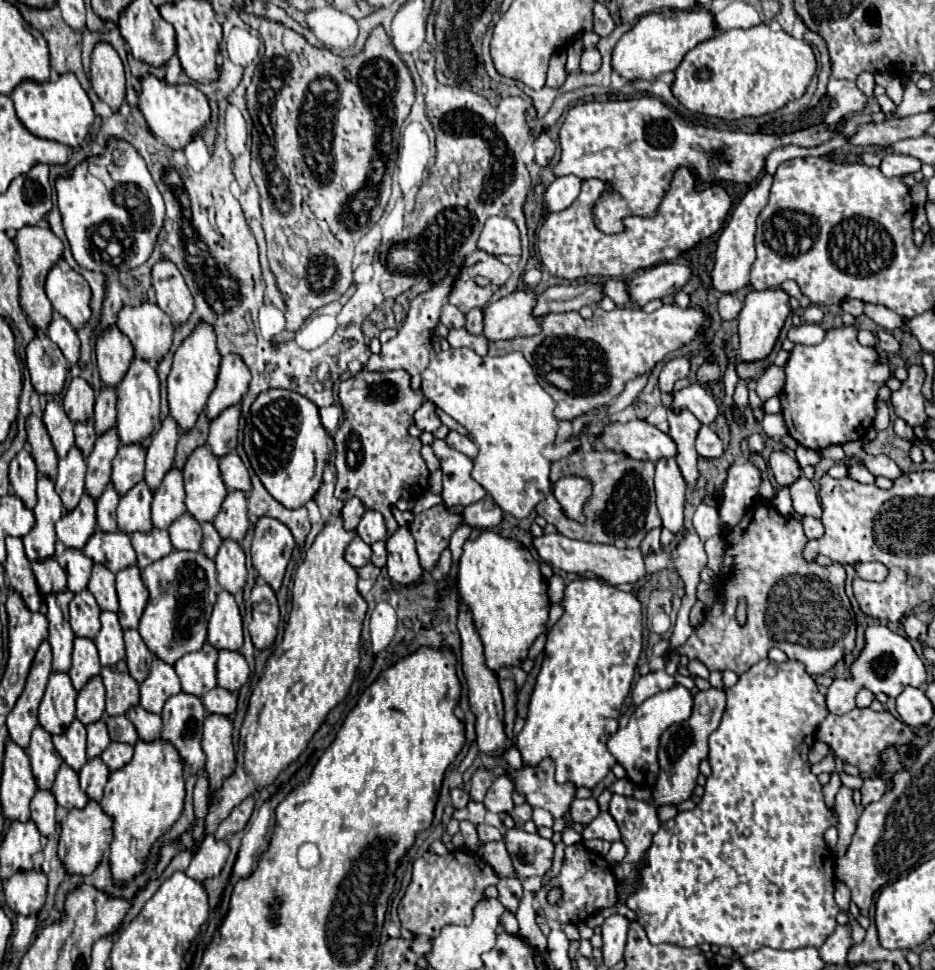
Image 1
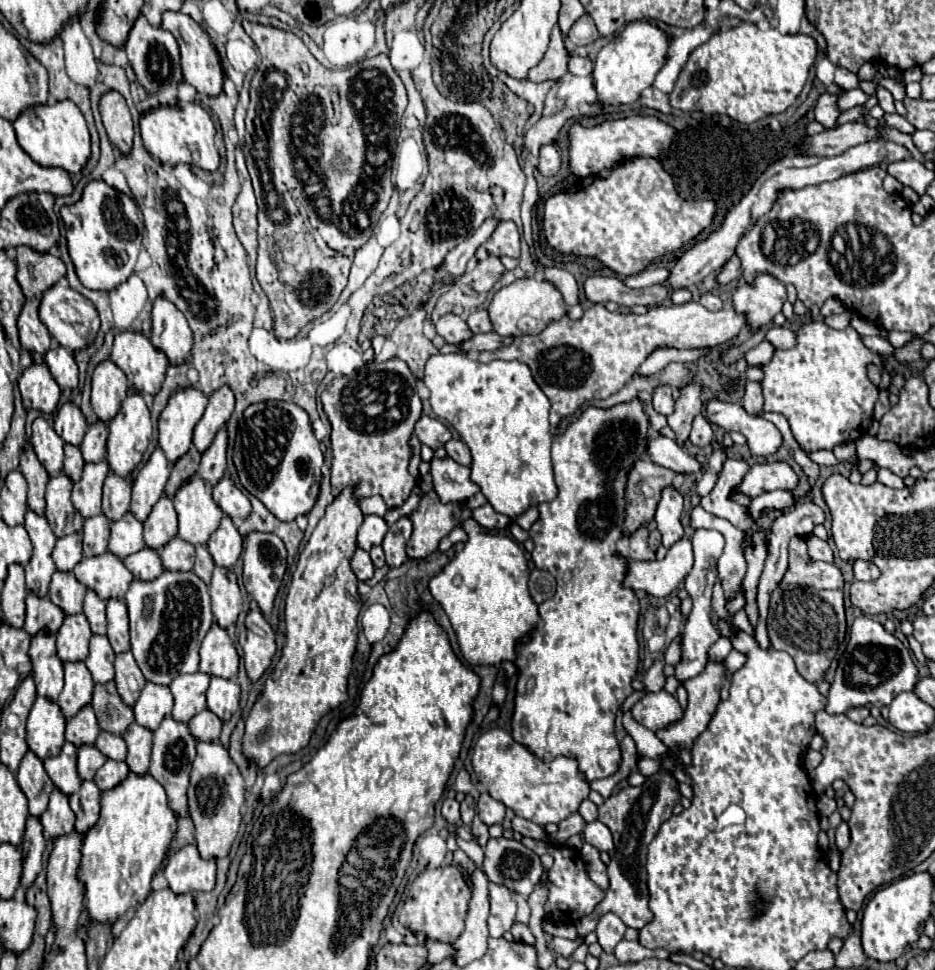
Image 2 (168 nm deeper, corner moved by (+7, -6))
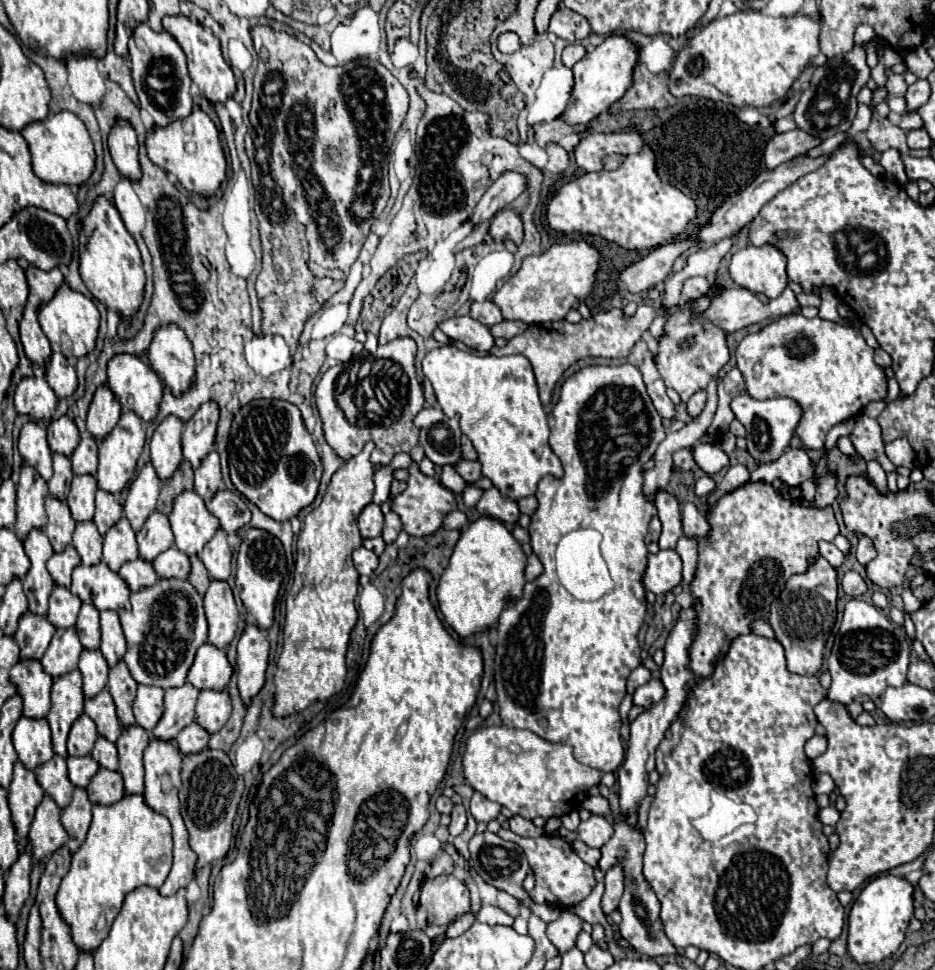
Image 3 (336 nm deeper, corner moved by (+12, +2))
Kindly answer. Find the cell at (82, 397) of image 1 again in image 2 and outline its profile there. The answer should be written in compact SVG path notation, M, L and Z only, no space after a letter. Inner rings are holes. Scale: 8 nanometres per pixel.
M65 402L57 410L53 428L65 442L79 446L85 432L87 432L87 420L85 420L83 412L79 410L79 406L75 406L73 402Z

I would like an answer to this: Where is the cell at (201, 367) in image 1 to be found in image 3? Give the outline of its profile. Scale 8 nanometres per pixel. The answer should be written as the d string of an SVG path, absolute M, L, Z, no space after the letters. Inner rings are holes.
M168 416L156 430L150 442L152 466L160 480L172 478L182 462L182 422L176 416Z

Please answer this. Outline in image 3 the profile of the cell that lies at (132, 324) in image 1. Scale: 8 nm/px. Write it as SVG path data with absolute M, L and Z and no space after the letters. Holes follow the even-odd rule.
M120 354L108 362L108 388L116 396L116 402L120 402L122 410L136 412L144 424L148 424L156 418L158 406L162 402L164 386L162 386L162 380L158 378L158 374L148 364L144 364L138 356Z

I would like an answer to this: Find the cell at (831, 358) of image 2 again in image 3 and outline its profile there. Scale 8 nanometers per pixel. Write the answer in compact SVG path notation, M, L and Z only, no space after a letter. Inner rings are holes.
M788 314L780 316L778 320L772 320L762 330L744 336L744 340L738 344L736 350L738 368L744 374L748 394L756 400L766 400L774 396L788 396L796 398L804 410L802 420L798 424L796 436L802 440L802 444L810 450L824 448L826 434L832 426L838 422L856 416L868 402L882 400L886 396L886 374L884 368L874 362L874 350L866 344L860 330L854 326L842 326L838 322L828 322L822 318L804 318L802 314ZM786 342L812 342L814 352L812 354L792 354L786 346Z

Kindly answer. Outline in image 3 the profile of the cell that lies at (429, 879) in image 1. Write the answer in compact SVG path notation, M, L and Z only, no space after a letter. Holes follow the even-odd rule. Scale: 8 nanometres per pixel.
M442 874L424 882L420 904L428 910L428 922L444 926L470 912L470 892L454 876Z

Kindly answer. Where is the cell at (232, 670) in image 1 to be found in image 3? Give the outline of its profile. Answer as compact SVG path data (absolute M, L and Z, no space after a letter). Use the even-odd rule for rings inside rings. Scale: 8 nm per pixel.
M202 690L196 704L196 722L208 732L218 732L230 718L232 704L226 690Z

